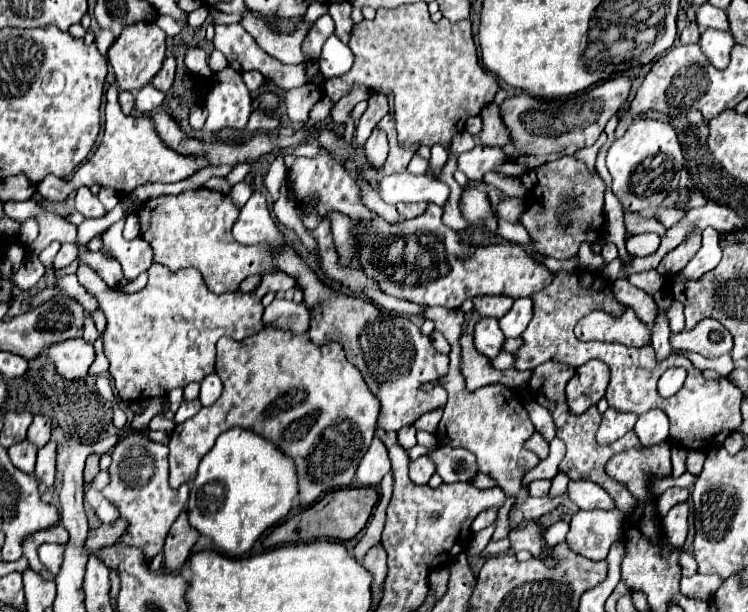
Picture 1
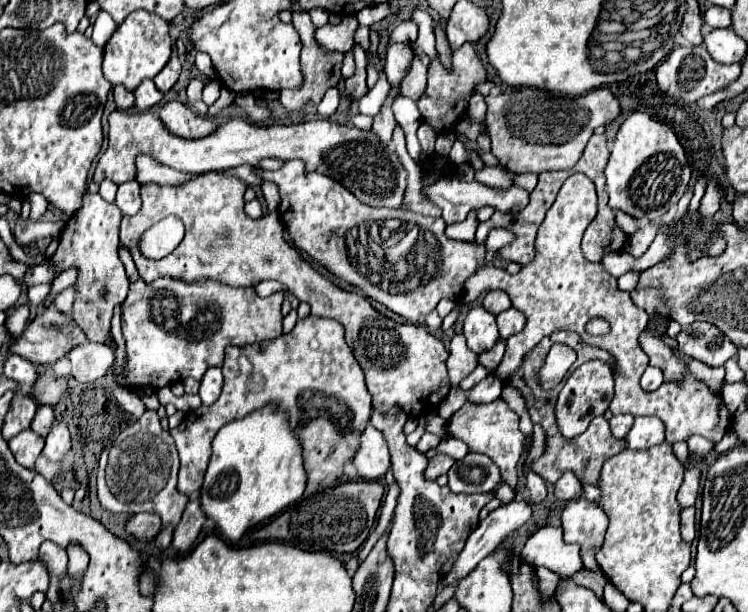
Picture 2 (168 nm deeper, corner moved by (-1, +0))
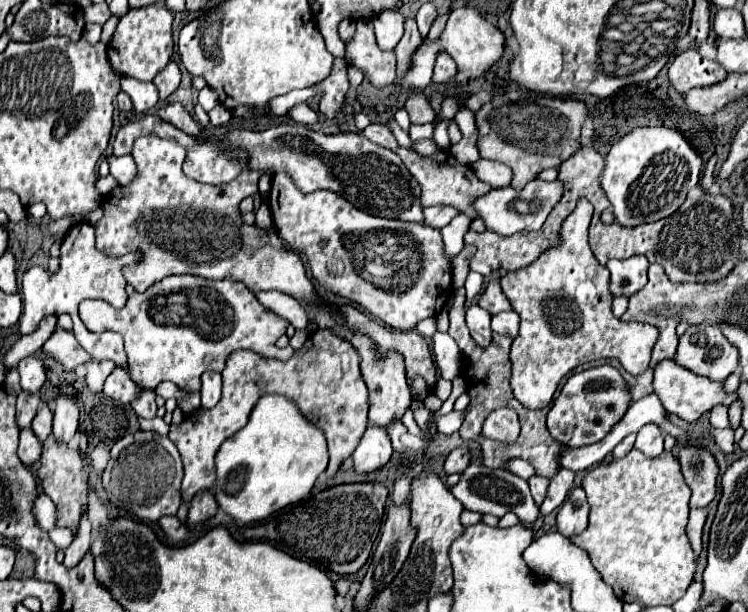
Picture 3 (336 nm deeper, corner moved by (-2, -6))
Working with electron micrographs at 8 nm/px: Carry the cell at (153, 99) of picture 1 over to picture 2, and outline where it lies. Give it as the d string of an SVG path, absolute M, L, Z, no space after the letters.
M144 80L144 82L134 90L134 96L136 96L136 104L134 104L134 106L136 106L140 112L156 106L156 104L162 100L162 94L158 92L158 88L156 88L156 84L154 84L152 80Z

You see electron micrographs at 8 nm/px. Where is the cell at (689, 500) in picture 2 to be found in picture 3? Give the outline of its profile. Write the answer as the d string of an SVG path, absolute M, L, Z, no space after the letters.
M681 446L677 460L681 464L681 472L685 482L689 484L689 488L693 490L691 494L691 508L705 508L717 492L717 476L719 476L719 466L715 456L707 450L707 448L699 448L699 446Z

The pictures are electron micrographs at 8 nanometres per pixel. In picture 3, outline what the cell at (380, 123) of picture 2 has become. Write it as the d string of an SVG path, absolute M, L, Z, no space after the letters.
M407 18L405 20L405 34L399 40L399 44L395 46L395 54L397 54L397 68L399 74L405 74L411 66L411 56L413 52L419 48L419 44L423 42L419 30L417 30L417 22L415 18Z

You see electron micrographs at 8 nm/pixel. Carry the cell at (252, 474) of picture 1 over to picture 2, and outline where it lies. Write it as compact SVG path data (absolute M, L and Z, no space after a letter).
M264 406L242 420L222 426L212 442L212 458L200 488L202 512L212 518L230 544L236 544L250 528L270 520L290 504L296 504L306 488L302 448L292 434L280 406Z

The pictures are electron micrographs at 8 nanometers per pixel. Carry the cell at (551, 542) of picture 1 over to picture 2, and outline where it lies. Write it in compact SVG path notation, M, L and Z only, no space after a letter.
M542 526L522 548L522 558L530 566L546 566L560 576L570 576L582 568L580 548L562 540L562 528Z

